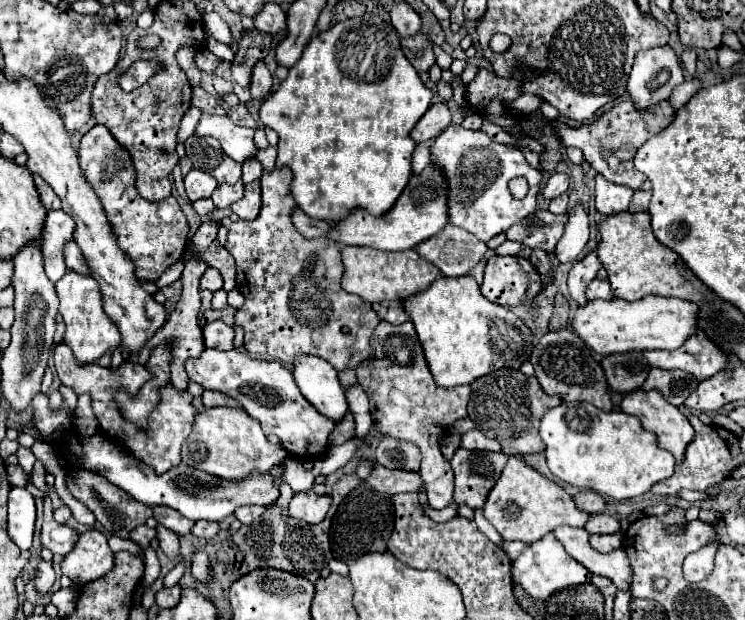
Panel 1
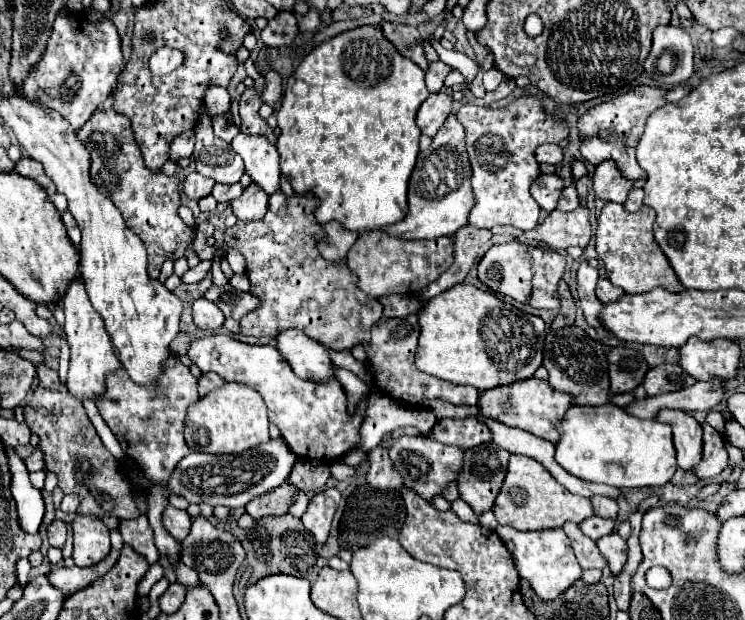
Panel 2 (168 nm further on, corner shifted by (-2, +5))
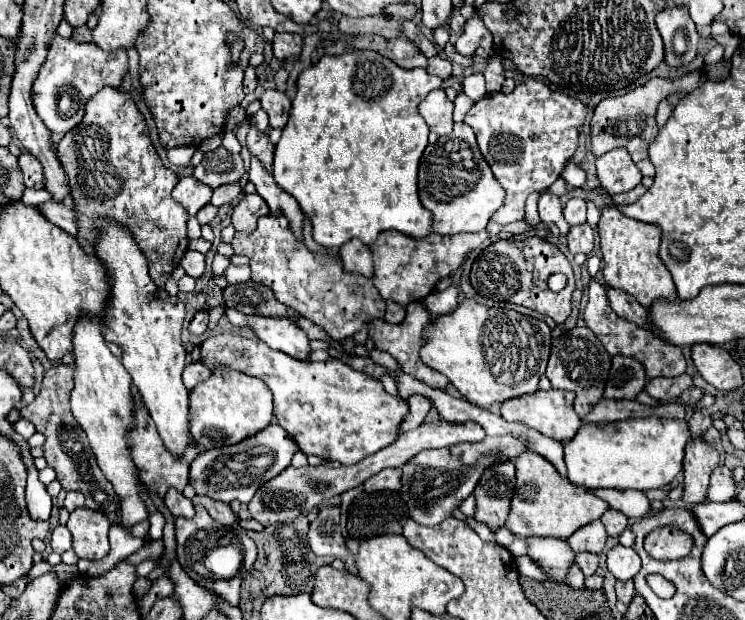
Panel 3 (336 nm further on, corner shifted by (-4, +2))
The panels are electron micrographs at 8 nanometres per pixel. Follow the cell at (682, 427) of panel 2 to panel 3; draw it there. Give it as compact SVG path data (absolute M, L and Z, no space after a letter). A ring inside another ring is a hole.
M695 439L687 445L685 461L683 461L683 473L685 473L685 491L683 501L685 503L703 503L707 501L707 489L709 489L709 477L713 469L719 463L719 453L703 439Z

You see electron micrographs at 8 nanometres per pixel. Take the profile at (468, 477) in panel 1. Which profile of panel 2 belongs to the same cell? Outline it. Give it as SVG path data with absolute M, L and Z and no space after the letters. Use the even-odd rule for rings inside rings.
M495 442L465 450L463 466L457 476L459 498L463 498L475 514L491 510L495 496L507 472L509 452Z

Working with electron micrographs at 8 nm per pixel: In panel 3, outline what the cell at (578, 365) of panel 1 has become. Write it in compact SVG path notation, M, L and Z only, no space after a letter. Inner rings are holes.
M577 325L575 329L563 333L559 339L553 341L545 375L549 377L553 389L567 389L577 395L575 411L579 417L583 417L603 397L609 367L611 367L611 357L601 345L601 341L595 337L595 333L585 325Z

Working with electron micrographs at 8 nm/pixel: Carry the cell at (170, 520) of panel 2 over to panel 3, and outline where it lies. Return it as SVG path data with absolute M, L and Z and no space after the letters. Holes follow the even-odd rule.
M171 487L167 493L165 493L165 505L169 507L169 511L179 517L179 515L185 515L185 517L193 517L195 509L193 509L193 503L191 499L187 499L181 491L177 491L175 487Z

